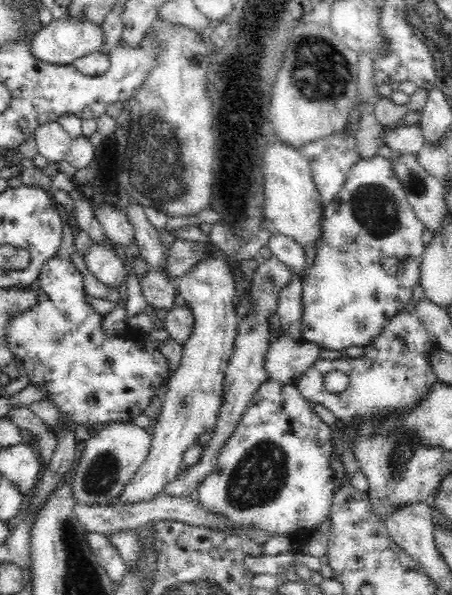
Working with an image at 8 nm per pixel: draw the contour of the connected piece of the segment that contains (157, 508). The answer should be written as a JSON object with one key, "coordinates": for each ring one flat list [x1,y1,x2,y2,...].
{"coordinates":[[195,491,191,496,187,496,187,498,177,499,161,492,155,500,128,506,125,504,87,505,83,501,74,499,72,502,72,513,87,531,99,533,106,537,123,534,123,532,129,532,129,530,136,530,139,527,145,526,149,521,179,521,185,524,203,525,214,530,213,524,217,524,217,520,199,508,197,495,197,491]]}

